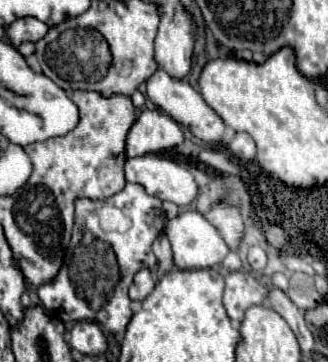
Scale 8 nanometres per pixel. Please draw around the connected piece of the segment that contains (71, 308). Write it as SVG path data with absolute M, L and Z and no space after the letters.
M126 183L126 187L110 199L110 203L132 221L132 227L128 231L104 233L96 219L98 209L104 207L104 201L76 199L76 223L66 257L58 275L50 283L38 287L38 297L44 309L60 321L90 319L102 325L108 333L124 333L128 319L132 317L128 287L136 271L158 263L150 247L152 241L164 231L164 219L160 209L162 201L150 197L142 185Z

